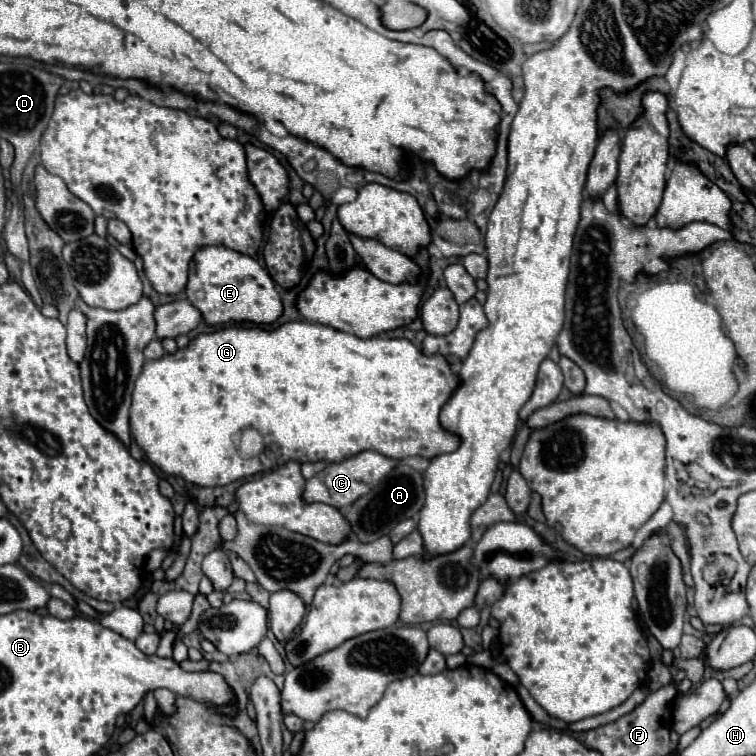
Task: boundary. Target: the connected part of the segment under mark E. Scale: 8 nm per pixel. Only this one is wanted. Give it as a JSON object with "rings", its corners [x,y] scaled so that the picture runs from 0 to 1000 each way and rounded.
{"rings":[[[267,327],[254,345],[246,393],[267,414],[272,430],[339,427],[357,430],[373,417],[373,396],[365,374],[349,353],[328,337],[299,327]]]}

